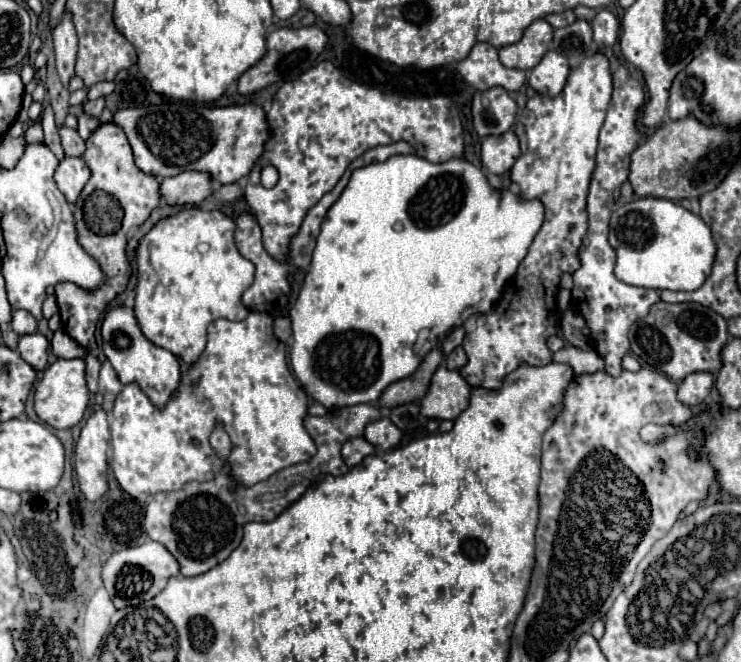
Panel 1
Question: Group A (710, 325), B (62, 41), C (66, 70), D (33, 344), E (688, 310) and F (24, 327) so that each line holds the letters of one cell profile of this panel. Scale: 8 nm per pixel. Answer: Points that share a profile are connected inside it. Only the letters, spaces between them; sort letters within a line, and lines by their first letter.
A E
B C
D
F

